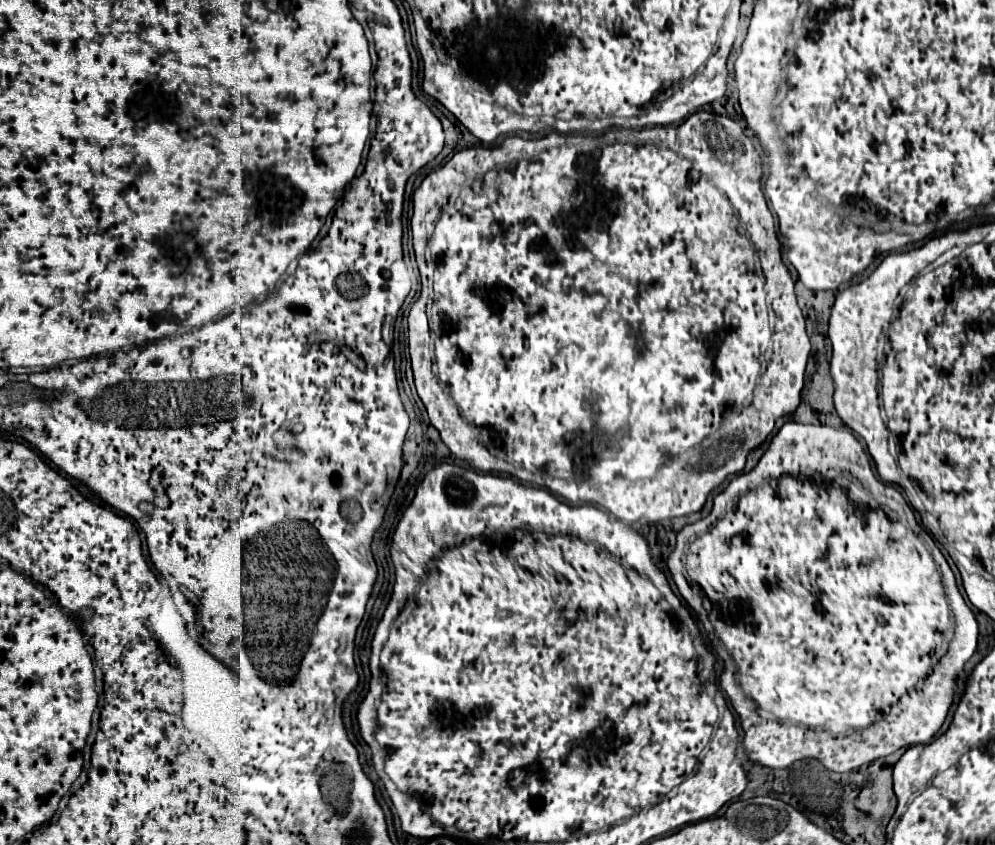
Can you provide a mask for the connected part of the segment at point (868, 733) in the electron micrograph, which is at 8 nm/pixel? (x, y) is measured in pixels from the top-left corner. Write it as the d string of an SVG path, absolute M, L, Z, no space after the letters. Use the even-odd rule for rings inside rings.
M794 421L784 423L784 427L772 437L758 465L750 473L736 477L728 485L728 489L716 497L716 507L712 515L702 519L700 523L694 523L694 531L698 535L694 541L684 539L684 543L680 543L678 537L676 545L680 545L680 551L684 551L684 555L678 557L676 551L672 551L668 557L668 569L672 573L672 579L680 595L694 609L704 631L708 633L714 653L724 661L726 669L720 677L720 687L726 696L728 695L736 713L740 715L740 725L744 729L744 755L748 759L764 767L784 769L798 759L814 757L822 761L830 771L846 773L860 765L870 763L876 757L886 757L898 751L900 747L928 743L934 737L934 733L942 727L948 709L952 705L954 679L958 677L964 663L976 651L978 623L974 613L968 609L968 605L962 603L964 599L960 595L955 575L933 537L917 522L914 510L902 494L894 486L878 479L870 464L867 451L850 431L834 429L828 425L802 425ZM702 593L713 604L712 609L716 611L714 617L712 617L714 611L708 609ZM952 623L954 623L954 633L950 635L950 639L946 639L946 631L952 627ZM796 727L808 727L814 731L800 733L796 731Z

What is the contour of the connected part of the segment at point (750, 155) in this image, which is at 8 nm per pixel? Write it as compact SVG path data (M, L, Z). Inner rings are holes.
M696 111L678 127L670 125L640 131L612 129L604 135L562 135L550 131L540 139L514 135L492 149L462 149L446 165L426 175L414 191L416 217L412 217L412 235L416 261L418 267L424 269L420 271L424 279L422 293L408 315L410 359L416 393L446 447L478 471L510 473L524 483L552 489L554 495L572 505L600 505L624 523L634 523L642 517L662 521L700 511L712 489L720 487L728 475L744 469L748 453L766 441L776 419L796 411L812 349L804 315L796 303L794 279L782 263L782 243L762 193L762 171L762 155L738 121L708 111ZM430 249L434 265L432 297L430 277L426 273ZM432 343L436 349L436 373ZM482 445L490 453L482 453ZM668 469L676 479L658 481L660 485L654 489L642 489L642 485L638 485Z

